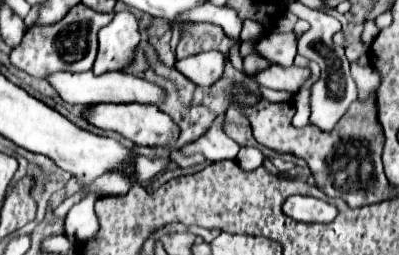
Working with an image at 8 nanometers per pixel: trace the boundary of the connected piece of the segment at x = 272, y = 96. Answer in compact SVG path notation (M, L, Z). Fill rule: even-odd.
M257 85L260 89L262 97L270 102L292 102L295 97L295 93L285 91L275 91L262 86Z

